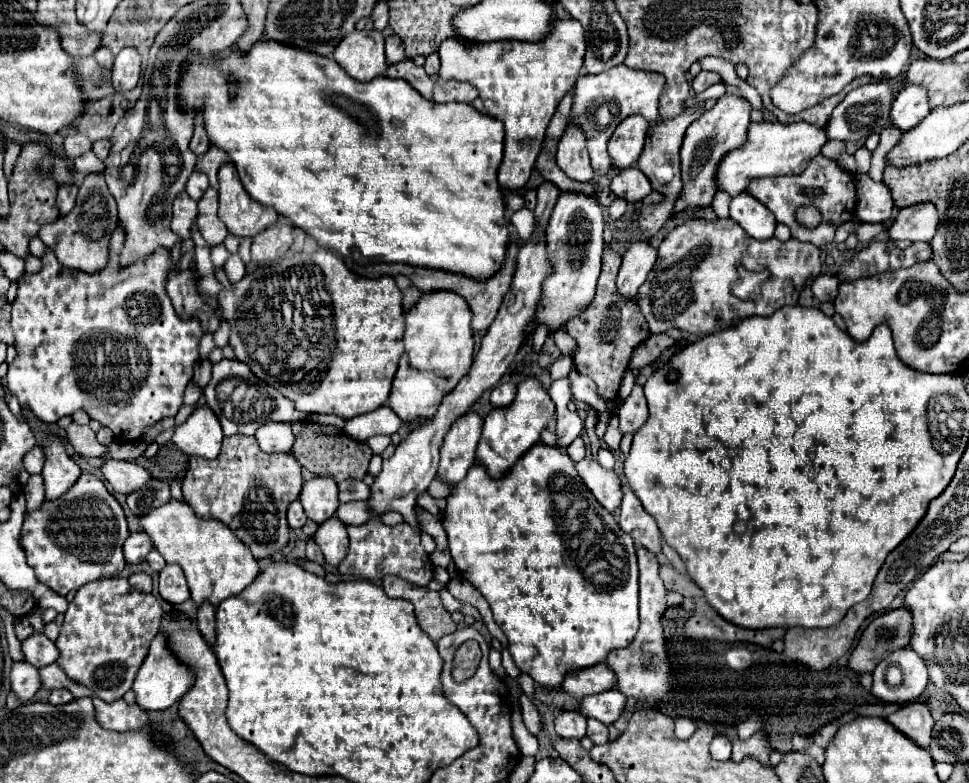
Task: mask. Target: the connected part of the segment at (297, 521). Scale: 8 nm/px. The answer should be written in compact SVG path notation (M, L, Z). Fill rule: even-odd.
M294 500L288 508L288 524L290 528L302 528L306 522L306 514L302 510L302 504L298 500Z

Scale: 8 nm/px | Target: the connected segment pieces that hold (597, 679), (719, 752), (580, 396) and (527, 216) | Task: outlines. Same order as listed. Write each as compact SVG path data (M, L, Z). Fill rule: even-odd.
M600 662L582 670L568 672L560 684L560 690L574 698L584 698L590 694L604 692L608 688L614 688L614 684L616 680L612 670L604 662Z
M716 736L710 744L710 754L716 760L730 760L730 752L732 752L732 744L728 738L724 736Z
M574 368L570 372L570 384L572 384L572 396L574 400L582 400L586 404L590 404L594 410L598 412L614 412L620 404L620 400L604 400L598 390L596 390L596 384L588 378L588 376L582 376L578 374Z
M520 208L518 212L512 214L512 226L516 228L518 236L522 240L528 240L530 234L532 234L532 224L534 224L534 216L528 208Z

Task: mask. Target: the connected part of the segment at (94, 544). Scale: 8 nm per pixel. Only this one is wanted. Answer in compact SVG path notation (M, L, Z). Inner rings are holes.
M82 472L78 482L58 500L44 502L40 510L24 520L22 546L28 564L34 568L38 580L60 596L80 586L114 578L126 566L122 544L130 530L118 500L106 490L104 482L88 472Z

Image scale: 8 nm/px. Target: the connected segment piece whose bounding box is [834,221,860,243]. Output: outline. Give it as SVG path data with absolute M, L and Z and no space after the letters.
M848 221L844 224L841 224L835 232L834 241L836 243L842 243L844 242L849 234L856 231L856 229L860 226L860 222L854 222L854 221Z

